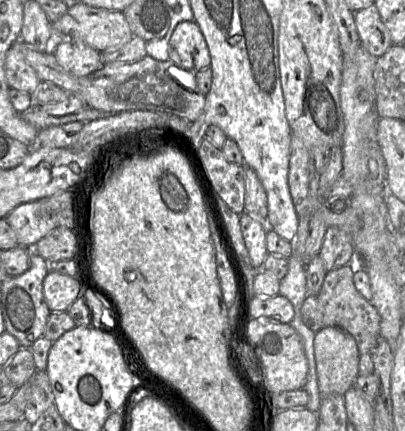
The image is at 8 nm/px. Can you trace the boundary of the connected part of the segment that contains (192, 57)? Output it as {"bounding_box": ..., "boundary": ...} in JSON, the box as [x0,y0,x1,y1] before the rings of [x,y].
{"bounding_box":[168,20,210,73],"boundary":[[[194,20],[177,24],[168,43],[168,56],[178,68],[193,73],[210,67],[207,43]]]}

